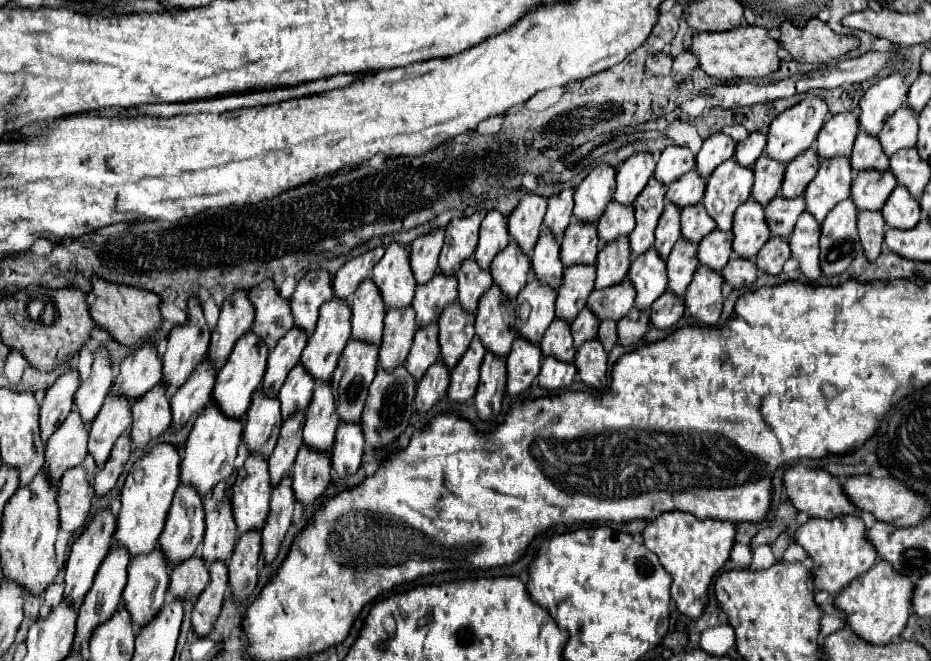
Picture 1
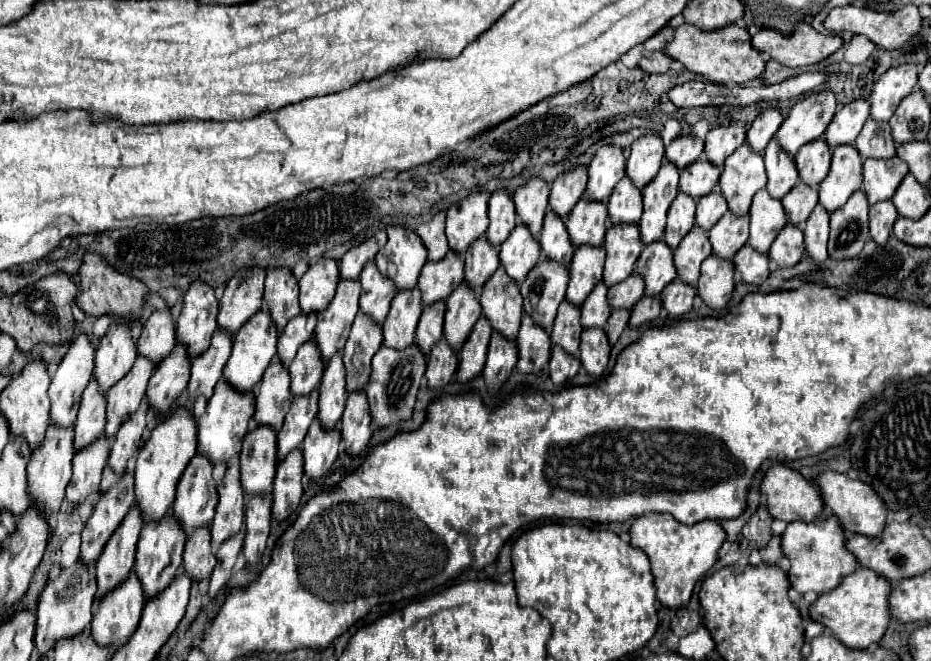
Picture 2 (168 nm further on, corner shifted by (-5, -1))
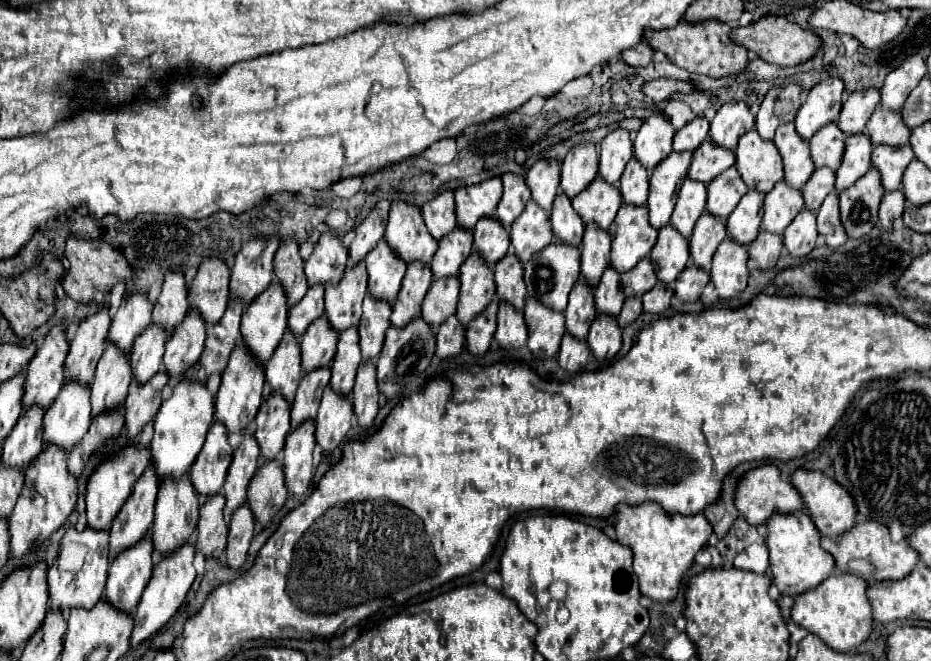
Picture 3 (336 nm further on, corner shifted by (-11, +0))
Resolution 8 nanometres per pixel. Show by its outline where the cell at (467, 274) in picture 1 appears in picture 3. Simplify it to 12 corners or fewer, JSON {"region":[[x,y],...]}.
{"region":[[494,216],[474,228],[480,256],[494,266],[508,254],[510,234]]}

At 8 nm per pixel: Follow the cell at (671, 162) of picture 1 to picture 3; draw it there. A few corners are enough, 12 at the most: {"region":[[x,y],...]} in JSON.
{"region":[[696,116],[674,136],[674,150],[694,152],[708,136],[710,122]]}

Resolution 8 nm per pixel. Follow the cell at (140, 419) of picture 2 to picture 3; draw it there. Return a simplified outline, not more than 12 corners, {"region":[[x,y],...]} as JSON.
{"region":[[160,370],[146,384],[132,380],[124,416],[130,436],[162,404],[168,372]]}

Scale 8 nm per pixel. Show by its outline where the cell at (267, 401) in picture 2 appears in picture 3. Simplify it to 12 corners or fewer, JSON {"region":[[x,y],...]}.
{"region":[[286,330],[266,380],[292,402],[300,378],[300,340]]}

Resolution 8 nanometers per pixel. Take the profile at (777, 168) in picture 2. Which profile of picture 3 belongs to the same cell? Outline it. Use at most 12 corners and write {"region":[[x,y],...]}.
{"region":[[794,124],[776,130],[784,178],[802,188],[816,170]]}

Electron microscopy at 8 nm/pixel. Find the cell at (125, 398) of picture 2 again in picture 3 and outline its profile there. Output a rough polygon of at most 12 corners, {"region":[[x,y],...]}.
{"region":[[150,322],[132,346],[132,374],[150,380],[162,368],[168,332]]}

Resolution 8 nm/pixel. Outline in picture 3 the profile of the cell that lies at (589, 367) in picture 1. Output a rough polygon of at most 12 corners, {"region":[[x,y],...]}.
{"region":[[598,314],[586,342],[596,360],[614,358],[622,328],[614,316]]}

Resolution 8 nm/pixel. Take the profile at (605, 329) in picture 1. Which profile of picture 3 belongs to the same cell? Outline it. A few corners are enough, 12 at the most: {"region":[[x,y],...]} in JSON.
{"region":[[626,298],[618,314],[620,328],[626,328],[642,314],[642,300]]}

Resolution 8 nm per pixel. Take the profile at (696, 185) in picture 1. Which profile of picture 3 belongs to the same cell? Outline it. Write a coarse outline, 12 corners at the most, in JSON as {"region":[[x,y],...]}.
{"region":[[706,138],[694,152],[688,178],[710,184],[736,154]]}

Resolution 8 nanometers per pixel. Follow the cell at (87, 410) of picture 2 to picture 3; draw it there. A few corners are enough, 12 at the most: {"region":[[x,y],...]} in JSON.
{"region":[[108,344],[92,382],[92,416],[124,406],[130,356]]}

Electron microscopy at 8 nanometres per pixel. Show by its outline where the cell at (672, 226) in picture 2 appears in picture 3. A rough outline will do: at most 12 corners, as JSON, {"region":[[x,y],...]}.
{"region":[[686,178],[670,224],[690,238],[706,208],[706,186]]}

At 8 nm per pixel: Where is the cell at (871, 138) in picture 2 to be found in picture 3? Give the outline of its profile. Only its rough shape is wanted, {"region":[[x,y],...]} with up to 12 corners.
{"region":[[878,104],[866,124],[872,144],[904,146],[902,114]]}

